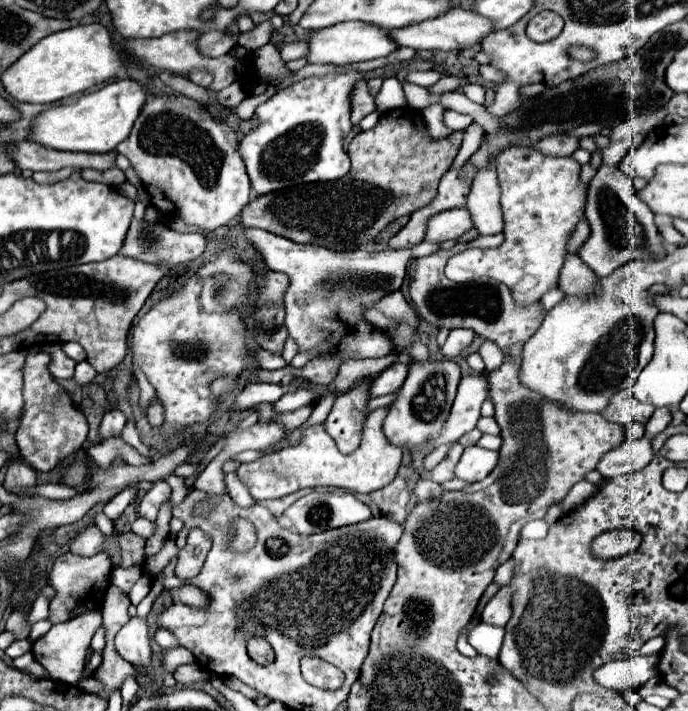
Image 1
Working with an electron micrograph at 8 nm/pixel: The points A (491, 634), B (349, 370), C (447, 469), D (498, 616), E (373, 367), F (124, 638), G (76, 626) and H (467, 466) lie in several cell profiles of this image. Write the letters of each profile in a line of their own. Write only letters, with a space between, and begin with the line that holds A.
A
B E
C
D
F
G
H

